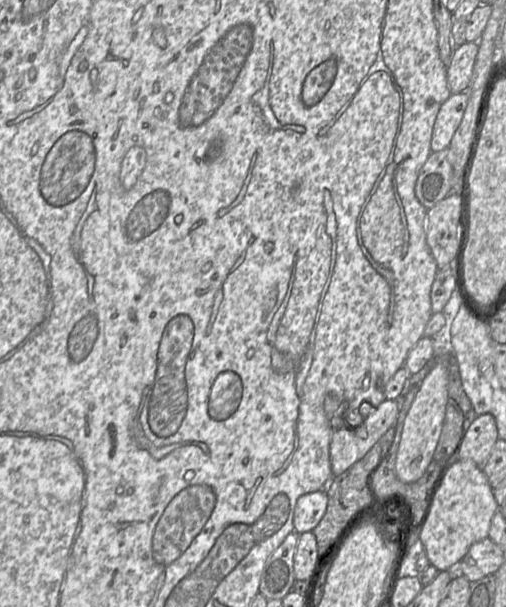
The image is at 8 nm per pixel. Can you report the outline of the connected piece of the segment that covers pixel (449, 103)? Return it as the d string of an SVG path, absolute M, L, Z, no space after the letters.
M467 93L451 94L436 115L430 142L431 152L447 149L468 104Z

